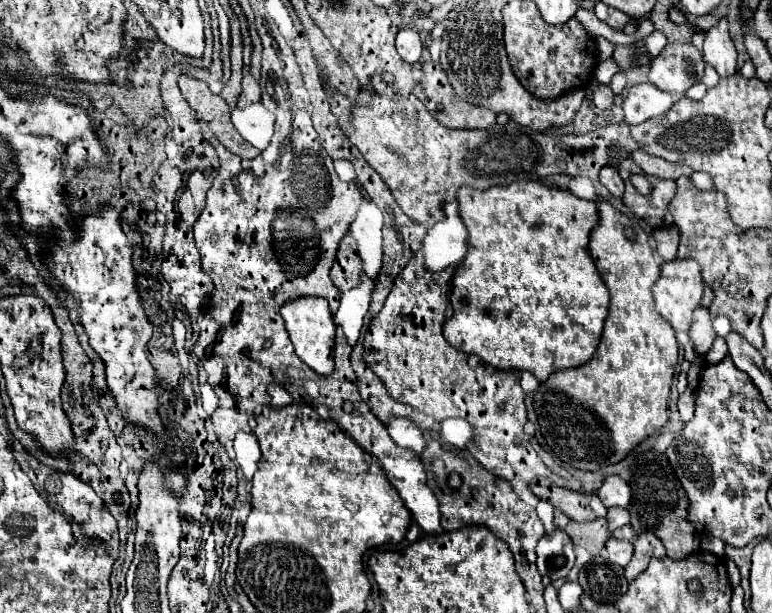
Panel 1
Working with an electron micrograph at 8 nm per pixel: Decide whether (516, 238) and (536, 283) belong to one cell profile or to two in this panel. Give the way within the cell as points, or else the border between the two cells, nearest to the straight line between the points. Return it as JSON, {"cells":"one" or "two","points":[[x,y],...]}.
{"cells":"one","points":[[527,262]]}

